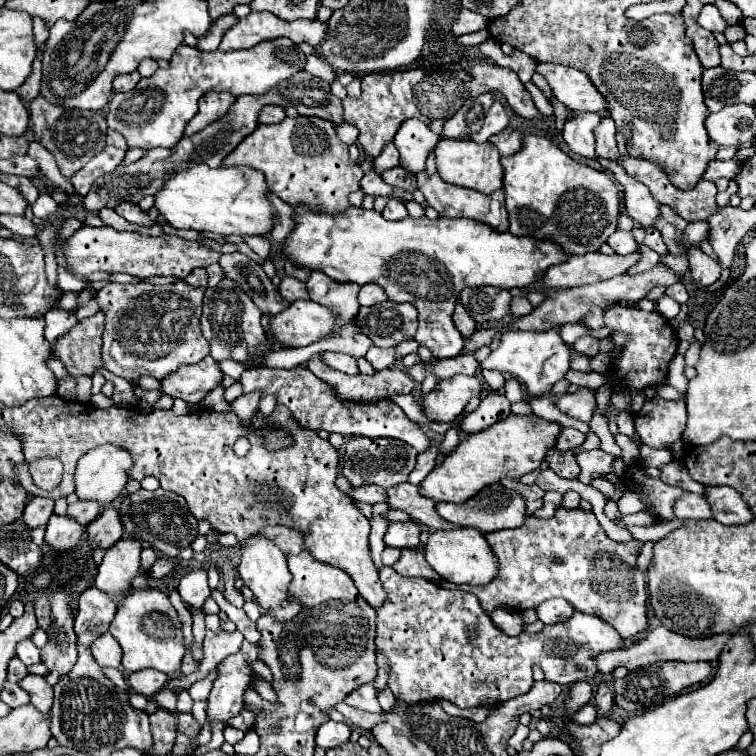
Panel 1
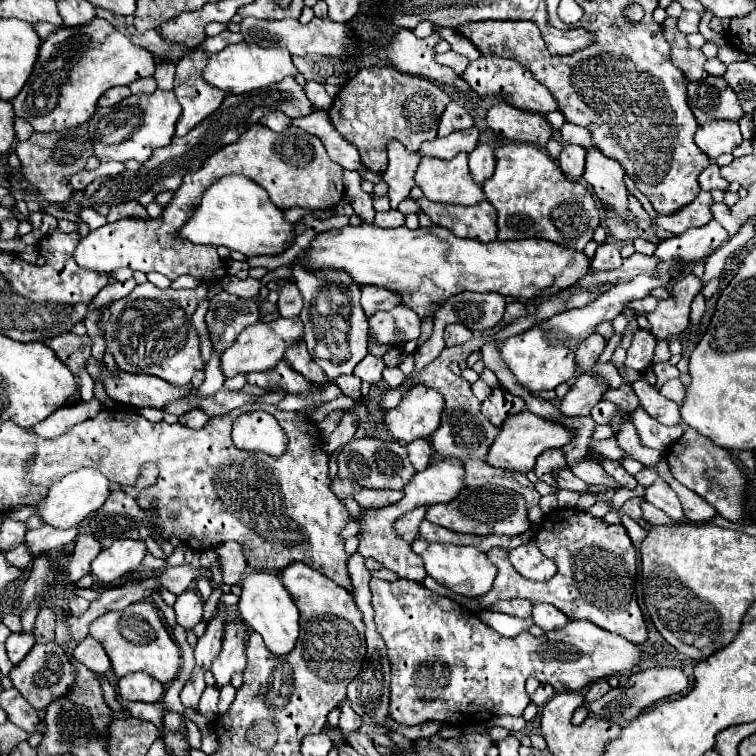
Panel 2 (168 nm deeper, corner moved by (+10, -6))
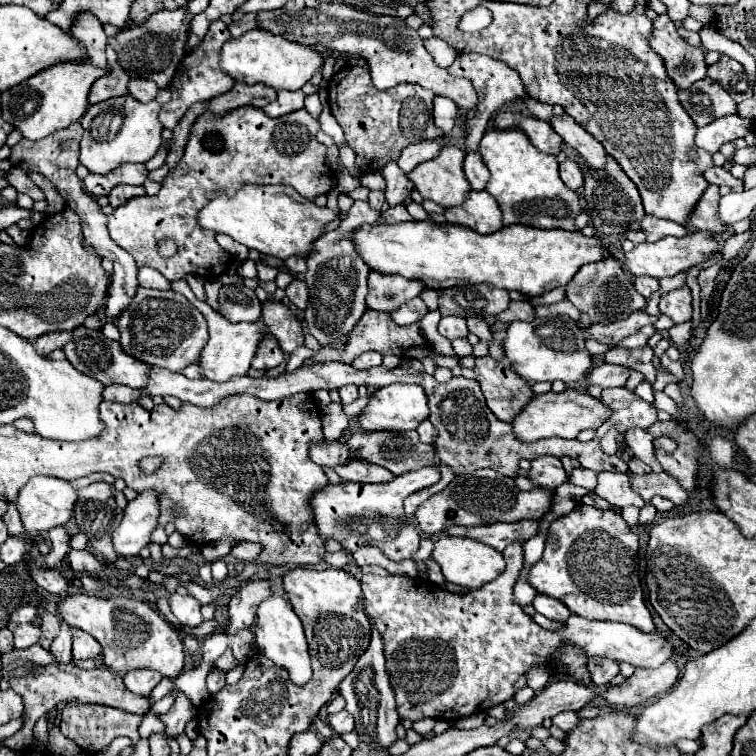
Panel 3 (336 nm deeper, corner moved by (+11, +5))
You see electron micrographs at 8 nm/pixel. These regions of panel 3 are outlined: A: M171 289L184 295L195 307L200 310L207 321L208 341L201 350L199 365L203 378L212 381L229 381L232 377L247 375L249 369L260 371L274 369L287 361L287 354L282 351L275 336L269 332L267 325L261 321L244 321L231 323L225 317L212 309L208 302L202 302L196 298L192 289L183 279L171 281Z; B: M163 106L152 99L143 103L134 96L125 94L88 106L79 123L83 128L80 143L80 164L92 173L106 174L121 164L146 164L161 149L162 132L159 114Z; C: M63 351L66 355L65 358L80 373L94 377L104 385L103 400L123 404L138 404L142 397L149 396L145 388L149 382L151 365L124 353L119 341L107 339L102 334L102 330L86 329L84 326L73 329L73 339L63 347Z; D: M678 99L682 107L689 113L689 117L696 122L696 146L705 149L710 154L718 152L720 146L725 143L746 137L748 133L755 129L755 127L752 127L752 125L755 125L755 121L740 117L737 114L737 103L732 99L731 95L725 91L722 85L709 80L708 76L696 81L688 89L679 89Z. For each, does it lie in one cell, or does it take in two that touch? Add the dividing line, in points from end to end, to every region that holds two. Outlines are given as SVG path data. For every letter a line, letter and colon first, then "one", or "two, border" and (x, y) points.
A: two, border (269, 332), (257, 346), (250, 364), (251, 366)
B: one
C: two, border (104, 386), (119, 383), (133, 388), (144, 388)
D: two, border (736, 114), (725, 114), (697, 128)

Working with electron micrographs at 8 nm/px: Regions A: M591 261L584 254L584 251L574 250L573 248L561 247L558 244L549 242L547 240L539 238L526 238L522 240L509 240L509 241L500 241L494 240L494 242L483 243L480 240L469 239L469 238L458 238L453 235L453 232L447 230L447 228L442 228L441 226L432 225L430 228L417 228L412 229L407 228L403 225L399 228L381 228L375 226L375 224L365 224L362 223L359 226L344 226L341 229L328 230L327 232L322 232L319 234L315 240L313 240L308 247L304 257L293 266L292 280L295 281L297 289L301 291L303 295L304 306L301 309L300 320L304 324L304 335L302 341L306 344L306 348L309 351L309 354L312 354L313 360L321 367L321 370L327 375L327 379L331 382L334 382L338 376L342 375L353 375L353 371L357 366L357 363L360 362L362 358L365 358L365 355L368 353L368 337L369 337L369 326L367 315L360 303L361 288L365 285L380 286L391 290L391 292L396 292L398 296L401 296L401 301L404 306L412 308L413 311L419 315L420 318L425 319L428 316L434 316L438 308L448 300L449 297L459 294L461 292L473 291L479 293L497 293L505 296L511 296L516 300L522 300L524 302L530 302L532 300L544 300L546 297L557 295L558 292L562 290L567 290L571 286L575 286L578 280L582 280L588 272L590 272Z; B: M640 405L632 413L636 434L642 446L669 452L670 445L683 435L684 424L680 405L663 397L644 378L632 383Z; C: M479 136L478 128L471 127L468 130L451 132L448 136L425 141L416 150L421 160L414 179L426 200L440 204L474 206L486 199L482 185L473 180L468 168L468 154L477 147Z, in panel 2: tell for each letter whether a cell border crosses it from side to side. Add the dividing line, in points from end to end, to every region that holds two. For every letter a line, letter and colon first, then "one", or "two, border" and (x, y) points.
A: two, border (298, 262), (313, 269), (320, 267), (343, 269), (362, 286)
B: two, border (639, 405), (660, 423), (667, 426), (682, 424)
C: two, border (467, 155), (460, 151), (451, 159), (438, 159), (432, 156), (421, 157)

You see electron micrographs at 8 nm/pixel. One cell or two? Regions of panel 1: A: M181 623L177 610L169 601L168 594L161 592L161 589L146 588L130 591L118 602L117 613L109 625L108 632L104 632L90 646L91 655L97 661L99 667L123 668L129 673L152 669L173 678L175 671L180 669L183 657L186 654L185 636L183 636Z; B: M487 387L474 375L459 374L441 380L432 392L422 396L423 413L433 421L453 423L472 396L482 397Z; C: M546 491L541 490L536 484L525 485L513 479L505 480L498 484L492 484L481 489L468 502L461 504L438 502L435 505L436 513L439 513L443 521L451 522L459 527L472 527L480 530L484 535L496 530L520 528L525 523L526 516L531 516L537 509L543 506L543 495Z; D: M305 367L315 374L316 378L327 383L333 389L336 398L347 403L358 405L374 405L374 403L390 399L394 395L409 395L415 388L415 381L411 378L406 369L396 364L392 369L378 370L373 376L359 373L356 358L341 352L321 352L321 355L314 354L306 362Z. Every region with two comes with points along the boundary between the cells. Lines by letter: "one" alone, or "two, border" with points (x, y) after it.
A: two, border (108, 630), (120, 646), (121, 667)
B: one
C: two, border (504, 483), (513, 488), (522, 498), (525, 504), (526, 515)
D: two, border (320, 355), (319, 357), (324, 363), (335, 369), (349, 374), (358, 373)

